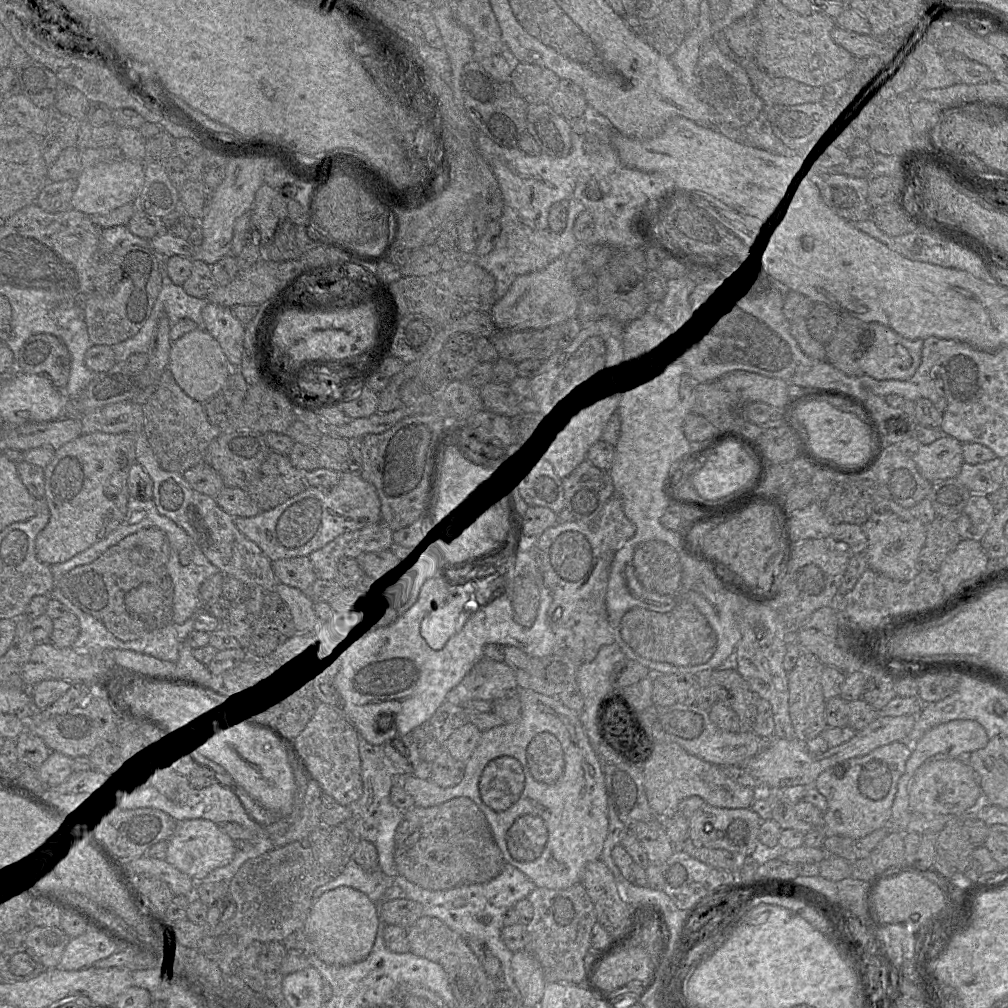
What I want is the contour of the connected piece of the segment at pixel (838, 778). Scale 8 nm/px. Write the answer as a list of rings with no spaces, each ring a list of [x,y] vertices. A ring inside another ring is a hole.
[[[906,741],[894,742],[872,752],[850,759],[824,771],[814,783],[827,800],[823,826],[836,837],[858,840],[890,825],[892,806],[900,778],[912,753]]]

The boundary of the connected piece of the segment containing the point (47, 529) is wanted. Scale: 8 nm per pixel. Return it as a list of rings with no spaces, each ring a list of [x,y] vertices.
[[[100,431],[92,432],[89,434],[80,435],[77,438],[74,438],[70,441],[63,443],[54,453],[53,458],[44,468],[44,480],[45,480],[45,495],[44,499],[47,503],[49,509],[49,521],[47,525],[38,533],[35,541],[35,553],[37,558],[48,565],[54,565],[57,563],[65,562],[75,555],[83,552],[96,542],[100,541],[106,537],[111,531],[116,529],[122,522],[126,509],[127,509],[127,500],[129,497],[129,492],[127,488],[127,478],[130,467],[136,462],[136,453],[135,453],[135,441],[131,433],[104,433]]]

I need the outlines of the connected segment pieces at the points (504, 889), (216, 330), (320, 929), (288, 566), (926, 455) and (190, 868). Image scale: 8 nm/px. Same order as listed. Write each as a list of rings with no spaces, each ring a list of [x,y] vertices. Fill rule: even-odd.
[[[503,865],[500,874],[489,882],[482,884],[462,885],[448,890],[433,891],[409,882],[396,875],[392,886],[400,887],[405,898],[417,902],[422,908],[422,915],[436,918],[462,938],[477,938],[481,940],[491,953],[499,960],[502,971],[502,986],[506,987],[522,1004],[522,996],[514,982],[511,972],[511,952],[501,939],[501,929],[504,914],[513,908],[519,900],[525,899],[536,888],[535,884],[518,869]],[[462,898],[465,905],[454,907],[453,901]]]
[[[208,301],[202,309],[202,318],[203,328],[219,343],[232,369],[238,369],[243,359],[245,325],[233,315],[231,308]]]
[[[346,887],[325,892],[311,905],[303,934],[313,948],[313,954],[332,966],[347,966],[364,960],[370,953],[378,926],[376,903]]]
[[[297,556],[272,562],[278,582],[307,591],[316,579],[309,556]]]
[[[941,435],[933,443],[920,446],[912,459],[920,475],[931,484],[956,478],[964,463],[962,443]]]
[[[190,819],[177,822],[177,827],[168,839],[165,860],[189,876],[202,881],[209,873],[227,865],[236,853],[235,841],[219,825],[206,819]]]

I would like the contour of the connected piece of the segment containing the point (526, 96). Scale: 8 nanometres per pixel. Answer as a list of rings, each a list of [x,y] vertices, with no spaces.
[[[521,62],[513,68],[510,77],[516,92],[529,104],[547,102],[559,81],[560,78],[553,71]]]

